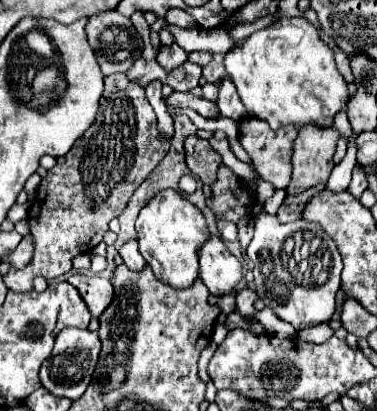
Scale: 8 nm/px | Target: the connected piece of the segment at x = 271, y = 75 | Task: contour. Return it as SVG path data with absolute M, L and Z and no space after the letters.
M281 18L277 26L267 26L249 38L241 42L239 48L231 50L225 56L225 68L235 84L241 102L247 108L247 114L259 120L269 122L273 130L293 124L297 128L305 124L315 124L319 128L329 128L333 126L335 114L347 108L349 92L347 92L347 82L339 74L333 58L333 50L321 42L317 28L307 22L305 18Z

